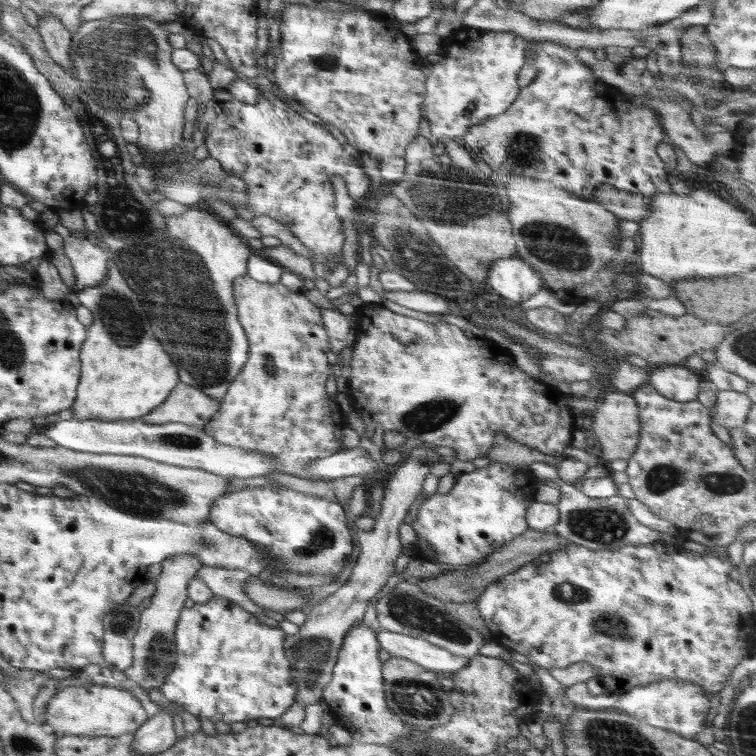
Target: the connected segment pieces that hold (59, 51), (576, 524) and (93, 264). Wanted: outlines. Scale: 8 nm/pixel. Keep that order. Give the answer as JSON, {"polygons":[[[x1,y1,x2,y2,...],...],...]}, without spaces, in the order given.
{"polygons":[[[44,13,42,17,38,17,37,29,52,60,70,74,72,64,70,64,69,50,72,32,66,30,60,19,52,13]],[[560,484,561,493,554,499,559,507,559,522,549,530,570,543,585,546,590,550,612,551,628,545,657,545,663,535,640,523,626,506,626,497,617,494,610,498,590,498,571,484]],[[58,223,52,228,56,234,64,238,64,245,60,251,72,263,76,284,72,286,74,293,80,289,88,288,102,283,108,273,108,259,111,255,104,252,98,245,88,239,78,239,70,231]]]}

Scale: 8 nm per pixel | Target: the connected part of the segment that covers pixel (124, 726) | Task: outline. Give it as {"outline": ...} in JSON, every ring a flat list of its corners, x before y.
{"outline":[[106,683,92,684,86,688,83,686,60,687,44,708,44,720,46,720,47,728,57,734,72,734,72,736,108,735,118,737,130,733,134,734,148,718,146,710,131,692,120,687,108,686]]}

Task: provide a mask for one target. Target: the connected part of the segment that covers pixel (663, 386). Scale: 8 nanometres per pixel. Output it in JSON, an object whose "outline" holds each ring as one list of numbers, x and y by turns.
{"outline":[[680,364,652,373,648,383,665,398,675,402,689,402,696,399,703,378,701,373]]}

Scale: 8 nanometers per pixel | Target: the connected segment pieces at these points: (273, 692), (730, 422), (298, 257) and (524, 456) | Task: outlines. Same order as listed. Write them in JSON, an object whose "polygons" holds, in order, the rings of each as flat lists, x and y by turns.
{"polygons":[[[213,595,204,604,184,607,176,623,176,664,159,690,164,698,176,702,198,720,232,724,254,719,277,719,294,703,294,695,299,688,290,676,289,660,284,654,286,636,280,628,260,622,252,613,226,597]],[[734,390,719,391,713,408,709,408,711,422,728,430,740,428,746,422,753,403,745,393]],[[286,244,266,247,263,251,279,265,296,273,301,278,313,280,315,282,315,287,322,293,326,293,331,288,328,282,326,282,326,279,318,278,318,276,314,274,314,267,309,258,301,254,296,254,296,252,289,246,286,246]],[[496,431,494,443,488,451,487,458,490,461,504,463,511,467,544,463,558,469,562,462,562,458,546,455,536,449,530,449,530,447,526,447,526,445,514,441,514,439,510,439,508,433,504,431]]]}

